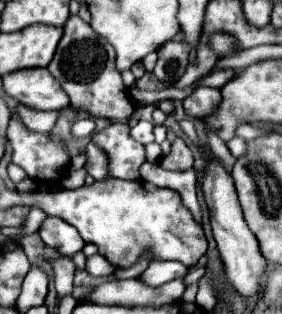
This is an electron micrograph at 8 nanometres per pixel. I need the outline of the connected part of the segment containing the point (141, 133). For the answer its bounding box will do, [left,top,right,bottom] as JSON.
[130,120,154,146]

